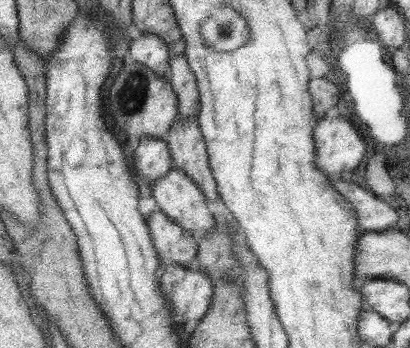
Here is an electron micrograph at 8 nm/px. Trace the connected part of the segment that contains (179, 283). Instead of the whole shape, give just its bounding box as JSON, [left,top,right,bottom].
[159,259,212,325]

